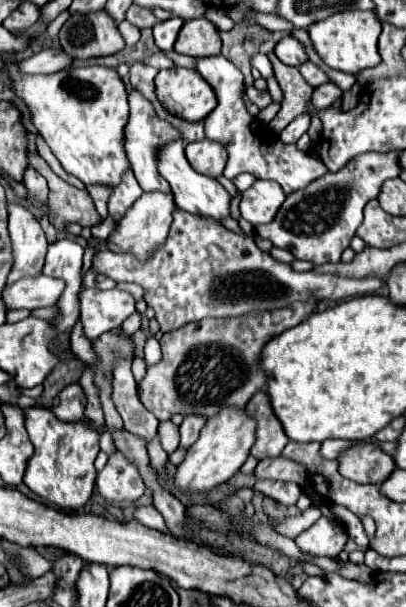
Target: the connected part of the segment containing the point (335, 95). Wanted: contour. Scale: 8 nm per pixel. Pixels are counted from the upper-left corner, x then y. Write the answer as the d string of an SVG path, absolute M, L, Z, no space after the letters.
M327 82L327 84L321 84L319 88L313 90L311 100L313 100L313 104L317 108L329 108L329 106L333 106L333 104L337 104L341 100L341 94L343 92L333 82Z

